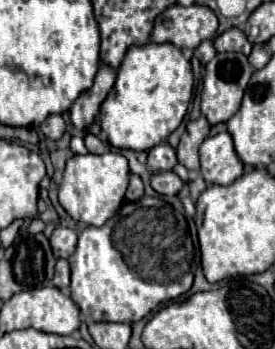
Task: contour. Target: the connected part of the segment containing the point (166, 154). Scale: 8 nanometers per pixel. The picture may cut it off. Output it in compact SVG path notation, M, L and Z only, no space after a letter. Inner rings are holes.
M167 141L161 143L161 145L155 145L155 147L149 151L147 167L151 169L151 173L155 173L155 171L171 171L175 163L177 163L175 149L173 149Z

